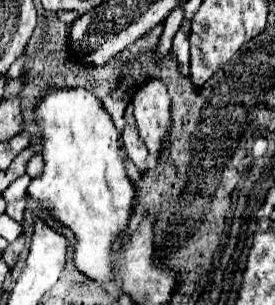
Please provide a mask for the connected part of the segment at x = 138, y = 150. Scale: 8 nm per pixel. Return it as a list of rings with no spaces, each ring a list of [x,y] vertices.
[[[127,121],[125,125],[125,131],[123,131],[123,143],[125,143],[125,149],[129,153],[129,157],[133,159],[133,163],[139,167],[139,171],[145,171],[145,157],[147,157],[147,147],[139,141],[137,137],[137,131],[135,131],[135,125],[133,121]]]

